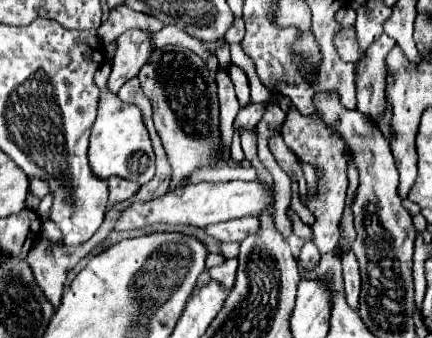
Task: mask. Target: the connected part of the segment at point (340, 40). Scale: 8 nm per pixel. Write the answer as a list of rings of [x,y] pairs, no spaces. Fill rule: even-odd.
[[[354,26],[342,29],[337,33],[335,46],[337,46],[337,50],[345,62],[359,62],[359,58],[363,58],[363,54],[365,54],[363,50],[359,50]]]

